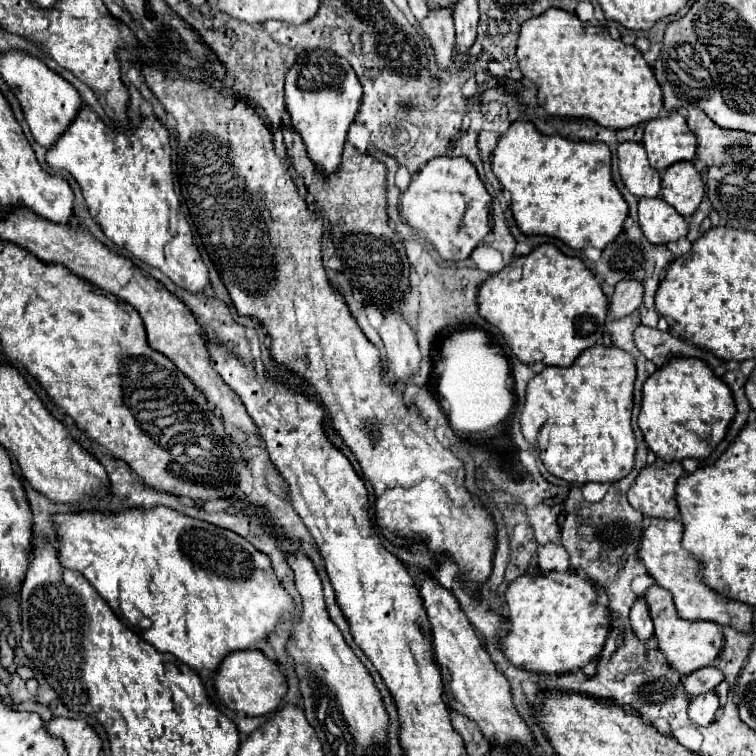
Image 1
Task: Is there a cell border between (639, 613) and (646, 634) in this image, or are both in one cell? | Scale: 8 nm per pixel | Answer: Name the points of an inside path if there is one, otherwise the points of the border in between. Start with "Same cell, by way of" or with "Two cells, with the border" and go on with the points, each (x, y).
Same cell, by way of (641, 629)

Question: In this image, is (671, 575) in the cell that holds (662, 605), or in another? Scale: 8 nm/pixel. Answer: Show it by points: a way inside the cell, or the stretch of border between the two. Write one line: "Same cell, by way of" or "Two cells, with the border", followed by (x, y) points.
Two cells, with the border (656, 584), (670, 592), (677, 615), (680, 618), (687, 621), (711, 620), (716, 624), (721, 624), (722, 627)

